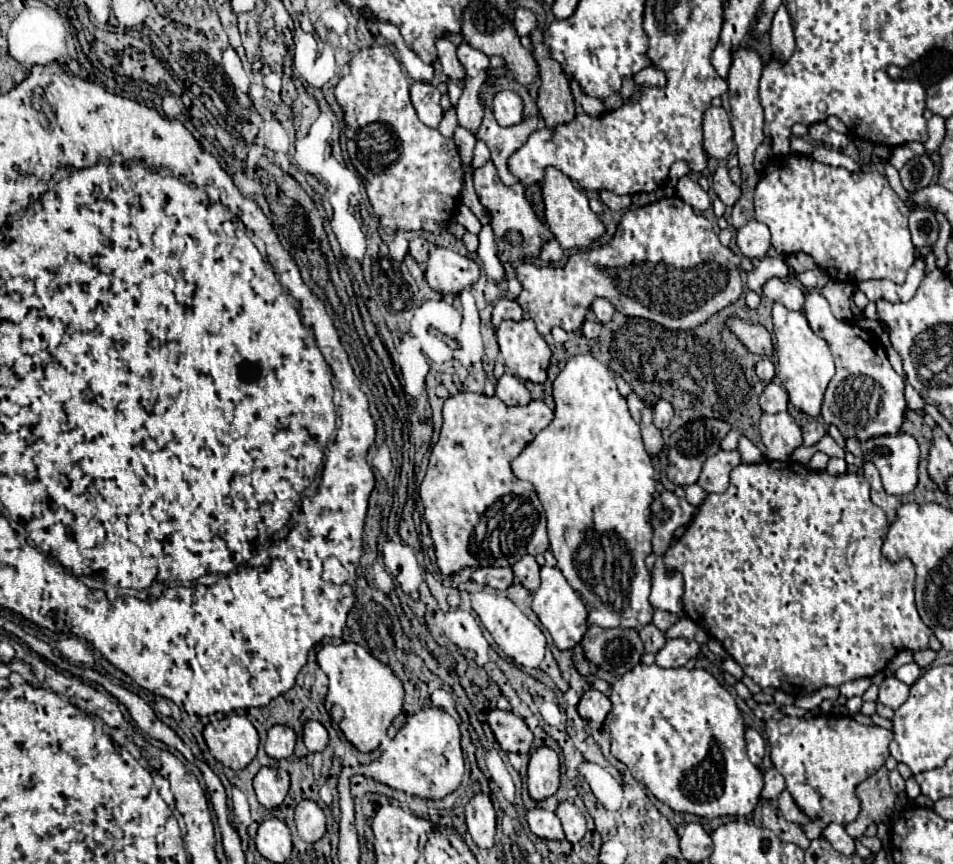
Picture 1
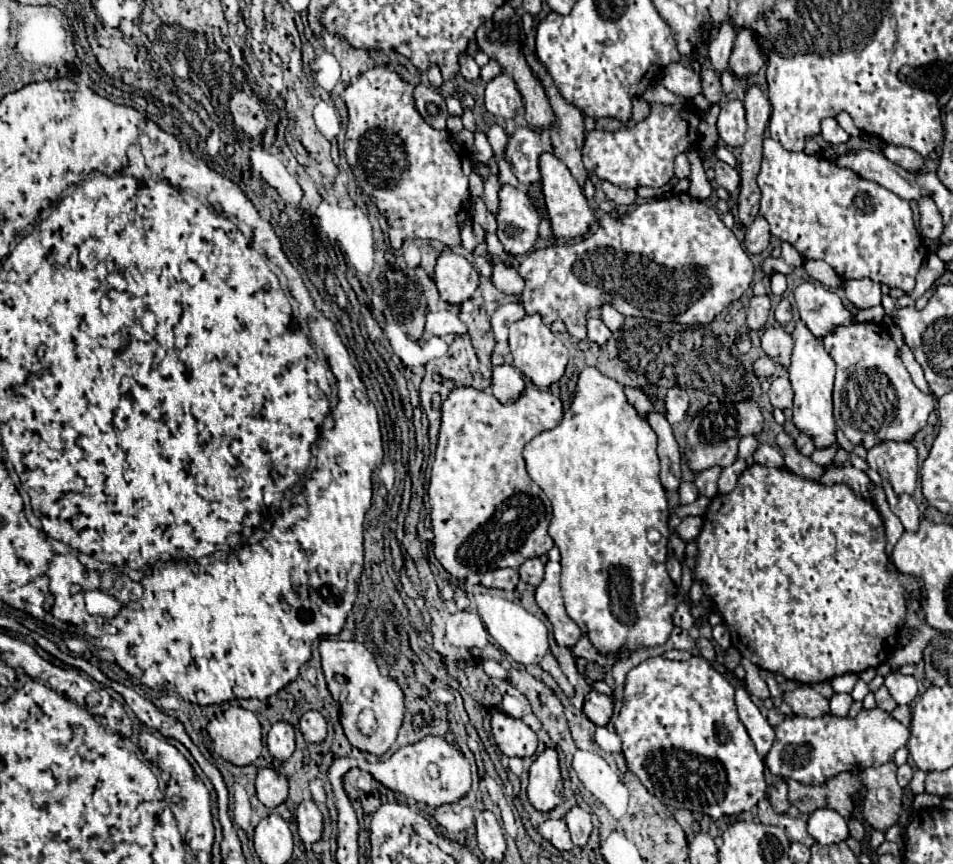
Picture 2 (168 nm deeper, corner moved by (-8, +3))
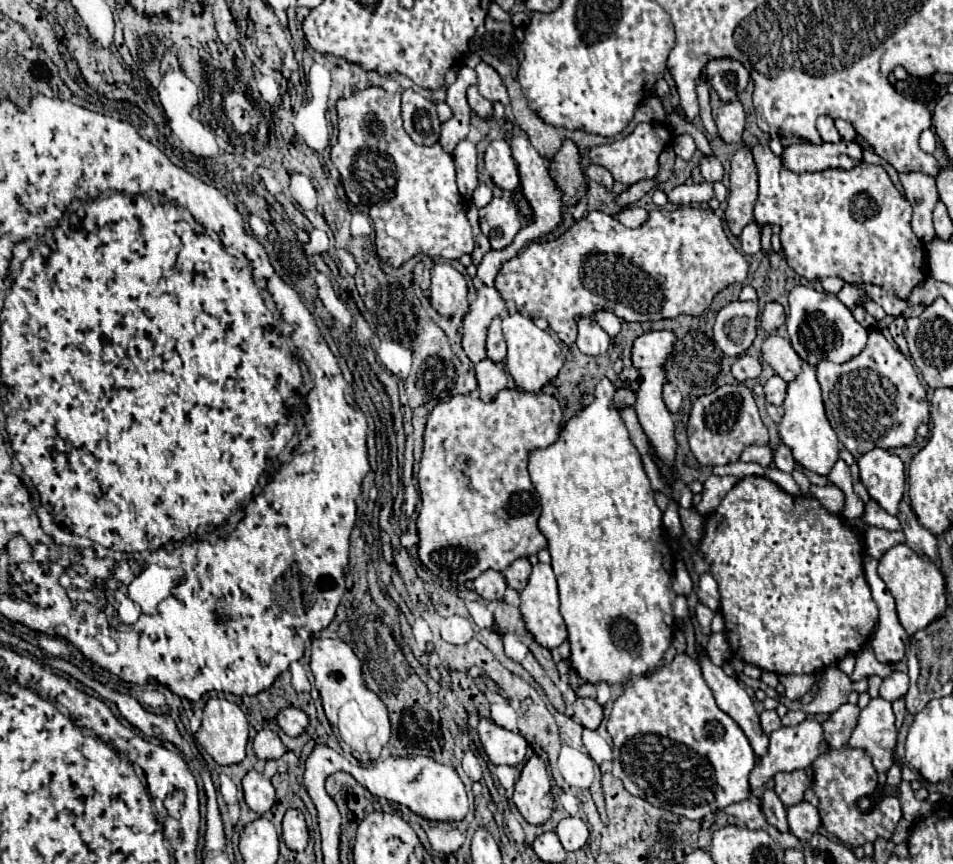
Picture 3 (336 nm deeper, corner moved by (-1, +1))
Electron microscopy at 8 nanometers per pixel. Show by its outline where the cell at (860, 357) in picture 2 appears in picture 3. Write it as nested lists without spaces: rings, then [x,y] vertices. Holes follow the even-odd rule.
[[[872,331],[866,349],[850,359],[848,363],[836,365],[830,361],[822,361],[816,367],[816,377],[820,381],[822,387],[822,399],[826,405],[826,417],[832,425],[832,429],[836,431],[840,443],[858,459],[860,455],[868,453],[874,447],[880,449],[896,449],[896,447],[904,447],[910,445],[914,441],[916,435],[916,427],[920,423],[928,423],[928,399],[926,399],[926,389],[922,387],[922,383],[916,377],[916,371],[912,367],[912,363],[892,345],[884,339],[882,333]]]

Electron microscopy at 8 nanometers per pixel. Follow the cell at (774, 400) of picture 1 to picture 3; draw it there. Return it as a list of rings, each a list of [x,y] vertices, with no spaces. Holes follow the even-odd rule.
[[[772,375],[766,381],[766,385],[764,385],[764,389],[766,389],[766,403],[782,405],[784,397],[786,397],[786,387],[788,387],[788,383],[780,375]]]

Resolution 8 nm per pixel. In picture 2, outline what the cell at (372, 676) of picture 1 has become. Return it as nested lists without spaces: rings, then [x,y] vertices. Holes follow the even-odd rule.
[[[323,639],[319,643],[319,651],[321,651],[321,665],[323,665],[325,681],[327,681],[327,687],[333,695],[333,699],[339,699],[343,689],[347,691],[347,699],[345,699],[345,703],[341,703],[339,715],[341,715],[341,725],[343,725],[345,735],[349,737],[351,745],[355,745],[357,749],[367,751],[371,755],[377,755],[377,757],[385,755],[391,749],[391,745],[395,743],[395,737],[397,737],[397,731],[401,727],[403,713],[405,713],[401,687],[391,677],[383,677],[379,673],[375,657],[359,641]],[[365,709],[371,709],[377,717],[377,731],[373,735],[363,735],[361,729],[357,727],[359,713]]]

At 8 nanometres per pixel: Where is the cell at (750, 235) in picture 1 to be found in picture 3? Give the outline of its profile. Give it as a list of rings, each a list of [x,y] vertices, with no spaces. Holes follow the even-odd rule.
[[[756,223],[746,225],[740,235],[740,243],[742,243],[744,253],[748,253],[748,255],[758,253],[760,251],[760,227]]]

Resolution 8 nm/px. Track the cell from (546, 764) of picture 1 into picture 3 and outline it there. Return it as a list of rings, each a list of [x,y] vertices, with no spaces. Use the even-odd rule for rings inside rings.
[[[538,755],[530,757],[524,765],[512,801],[530,825],[542,825],[552,815],[550,777]]]

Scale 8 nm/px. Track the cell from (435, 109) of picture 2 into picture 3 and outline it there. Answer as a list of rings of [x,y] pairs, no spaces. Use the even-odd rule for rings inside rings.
[[[412,89],[402,91],[402,121],[404,121],[404,131],[418,145],[438,143],[440,121],[436,115],[436,107],[434,103],[430,103]]]

